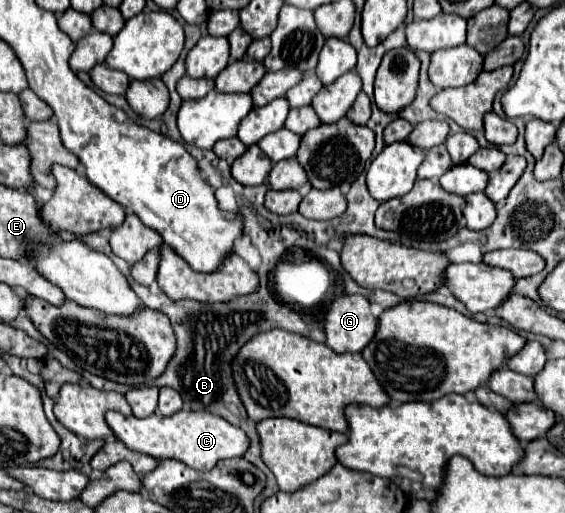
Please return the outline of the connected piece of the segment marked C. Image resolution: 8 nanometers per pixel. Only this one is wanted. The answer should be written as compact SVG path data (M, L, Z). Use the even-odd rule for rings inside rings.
M182 409L170 417L154 413L144 419L138 419L134 415L126 417L118 411L108 411L106 421L110 429L116 433L116 437L130 447L130 451L152 455L156 459L178 459L196 471L210 471L220 459L242 457L250 447L250 439L240 427L230 425L226 419L220 419L218 415L206 411Z

